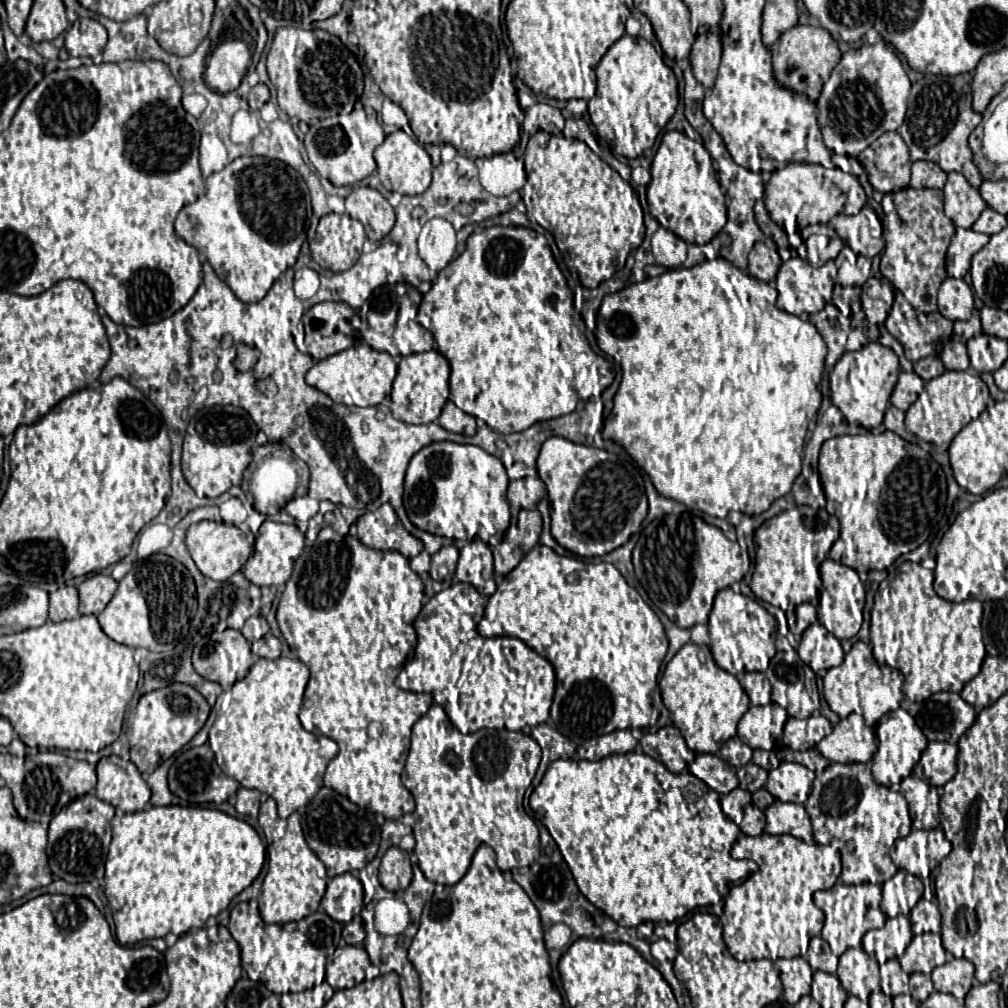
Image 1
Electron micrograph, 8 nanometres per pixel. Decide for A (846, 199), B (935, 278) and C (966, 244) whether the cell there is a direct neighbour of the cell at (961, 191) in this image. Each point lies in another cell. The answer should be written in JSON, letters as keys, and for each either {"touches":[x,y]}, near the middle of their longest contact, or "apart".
{"A":"apart","B":{"touches":[944,212]},"C":{"touches":[964,227]}}

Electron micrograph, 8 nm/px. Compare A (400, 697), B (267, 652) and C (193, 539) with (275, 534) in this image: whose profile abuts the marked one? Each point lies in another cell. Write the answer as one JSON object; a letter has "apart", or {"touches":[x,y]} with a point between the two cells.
{"A":{"touches":[293,565]},"B":"apart","C":{"touches":[245,561]}}

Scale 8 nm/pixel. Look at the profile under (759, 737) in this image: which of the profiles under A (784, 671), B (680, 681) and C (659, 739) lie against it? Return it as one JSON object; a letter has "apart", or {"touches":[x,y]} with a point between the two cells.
{"A":{"touches":[782,707]},"B":{"touches":[739,720]},"C":"apart"}

